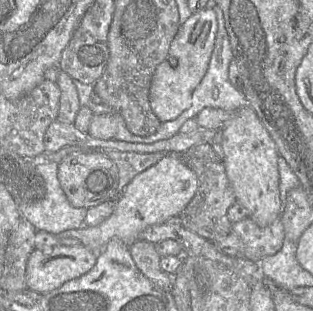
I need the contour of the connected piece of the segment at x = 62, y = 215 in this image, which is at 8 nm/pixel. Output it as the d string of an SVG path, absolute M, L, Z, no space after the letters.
M38 160L36 171L45 183L45 195L33 203L18 205L21 217L38 230L58 234L82 227L87 209L72 206L58 179L58 163Z

